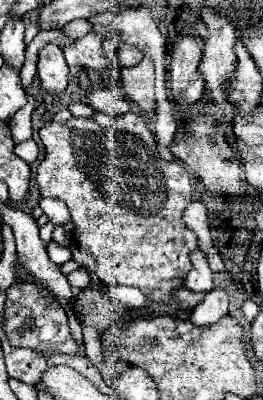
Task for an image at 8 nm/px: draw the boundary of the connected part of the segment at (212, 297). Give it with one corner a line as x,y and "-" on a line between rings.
213,289
207,293
205,301
193,309
189,319
197,327
207,327
217,323
223,315
227,315
227,295
221,289

